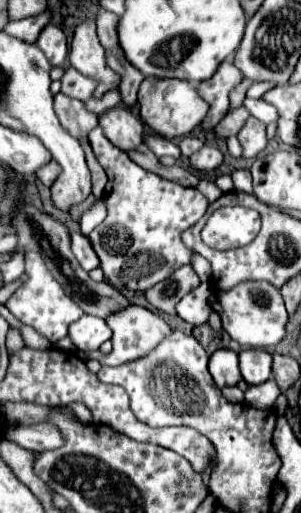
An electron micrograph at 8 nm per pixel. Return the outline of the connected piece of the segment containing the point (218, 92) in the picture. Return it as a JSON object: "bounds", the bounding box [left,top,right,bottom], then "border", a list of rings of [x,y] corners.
{"bounds":[199,60,243,128],"border":[[[225,60],[225,64],[221,64],[221,68],[217,68],[215,76],[211,76],[209,80],[203,80],[199,84],[201,98],[205,98],[211,106],[209,114],[205,116],[205,120],[201,124],[203,128],[213,128],[227,114],[227,110],[229,110],[229,92],[241,80],[243,80],[241,72],[237,72],[237,68],[229,60]]]}

